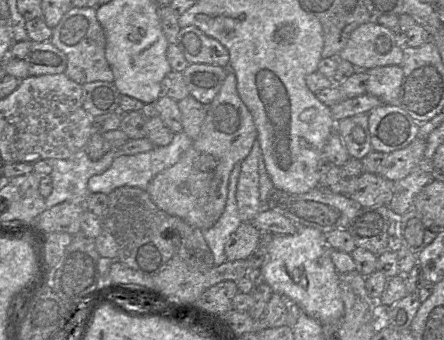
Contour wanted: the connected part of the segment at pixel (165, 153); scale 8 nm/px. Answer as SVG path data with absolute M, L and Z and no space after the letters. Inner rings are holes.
M183 131L174 134L170 144L154 147L152 150L136 155L117 155L112 165L102 174L91 177L88 181L90 193L103 193L108 195L114 189L123 186L136 187L146 190L148 183L159 173L173 166L189 149L193 140Z

